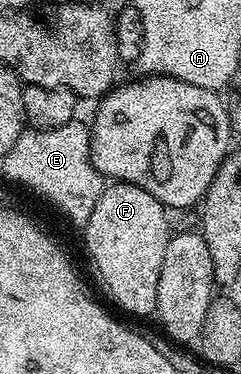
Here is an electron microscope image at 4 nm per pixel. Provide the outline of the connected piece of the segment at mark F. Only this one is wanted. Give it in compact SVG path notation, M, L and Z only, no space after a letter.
M112 182L94 205L90 218L82 226L88 256L112 300L132 316L152 316L158 298L158 278L162 258L170 239L168 216L164 204L146 190L133 184Z

